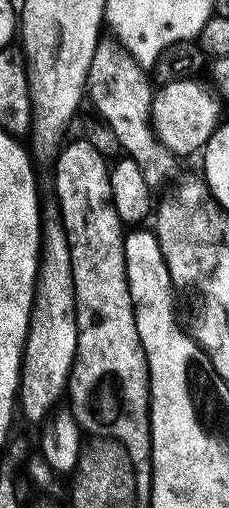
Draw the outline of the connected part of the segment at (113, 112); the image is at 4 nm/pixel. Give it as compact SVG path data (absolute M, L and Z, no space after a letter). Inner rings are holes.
M101 41L96 46L94 61L90 61L88 70L88 82L86 84L86 95L96 106L95 114L99 118L106 120L110 129L114 129L114 137L118 137L120 142L120 151L127 158L134 160L138 169L142 169L142 177L150 189L164 187L176 175L177 156L166 147L162 140L156 138L156 130L152 127L152 96L154 87L148 84L145 68L141 67L135 59L132 58L124 49L113 42Z

